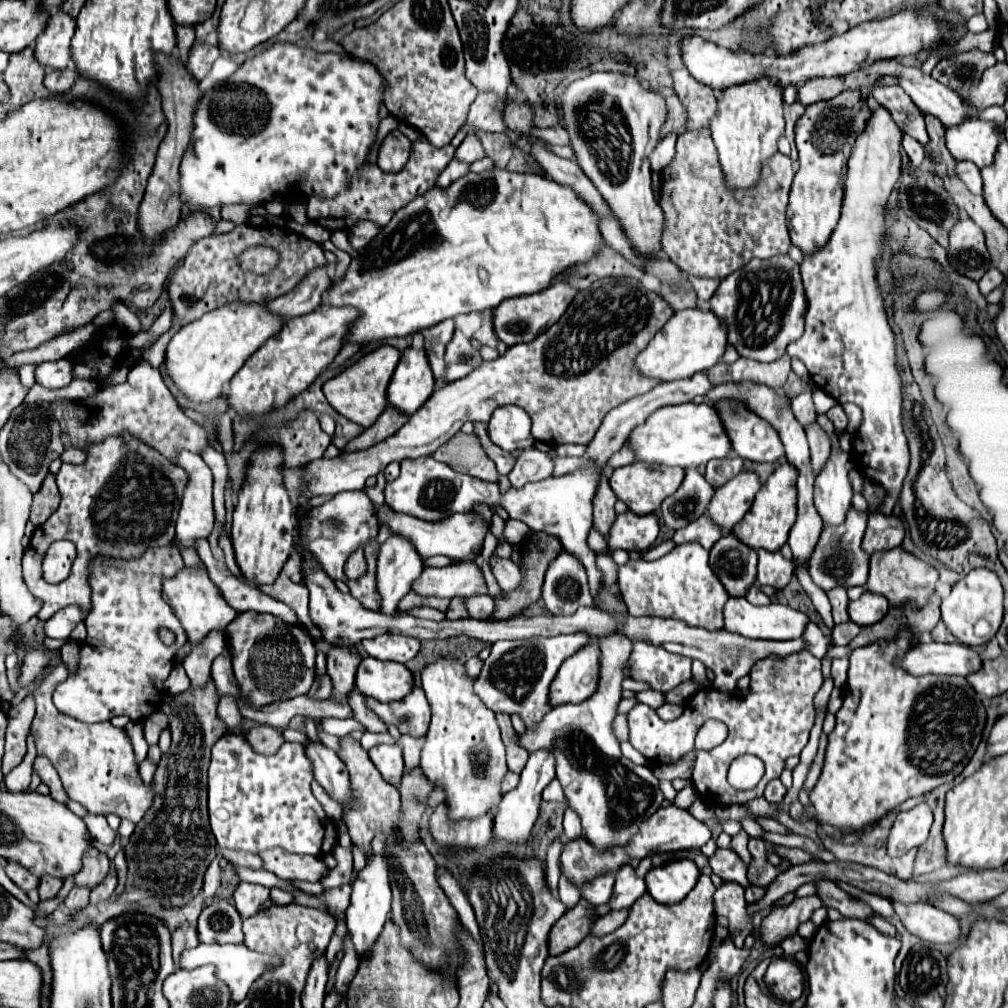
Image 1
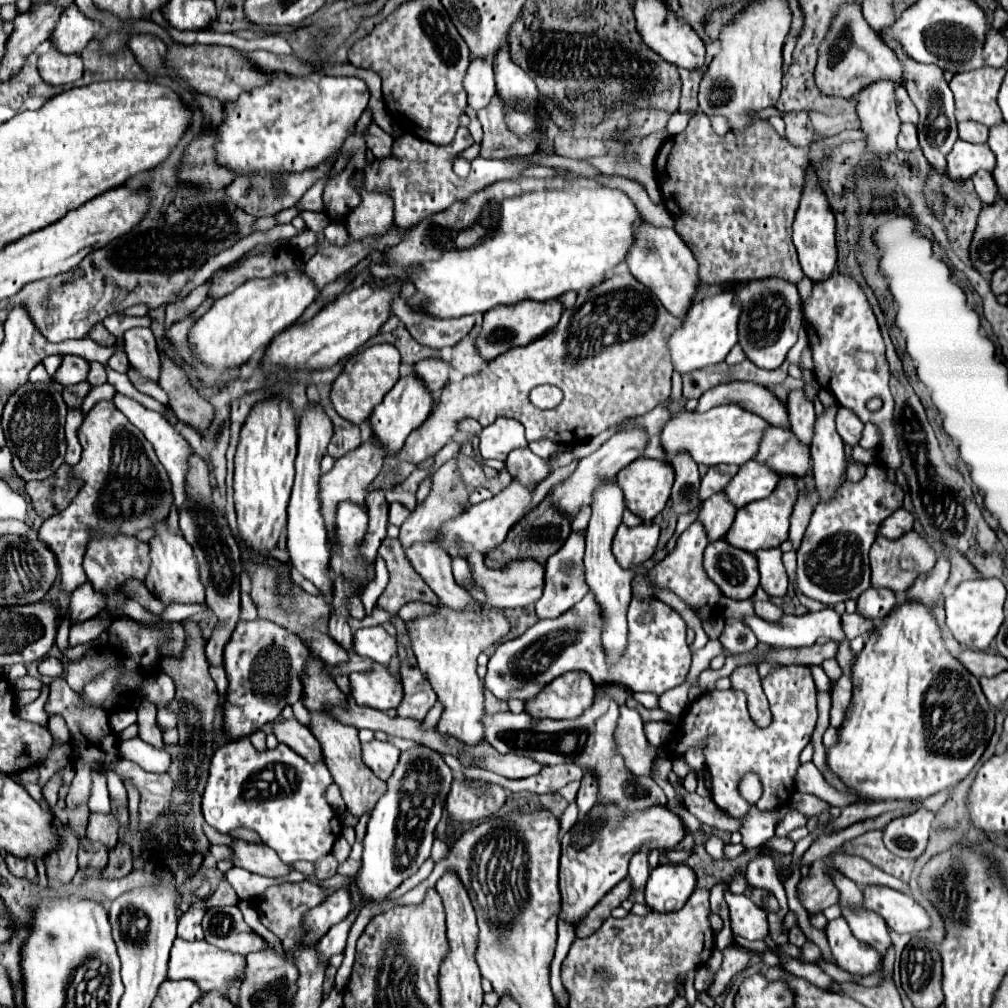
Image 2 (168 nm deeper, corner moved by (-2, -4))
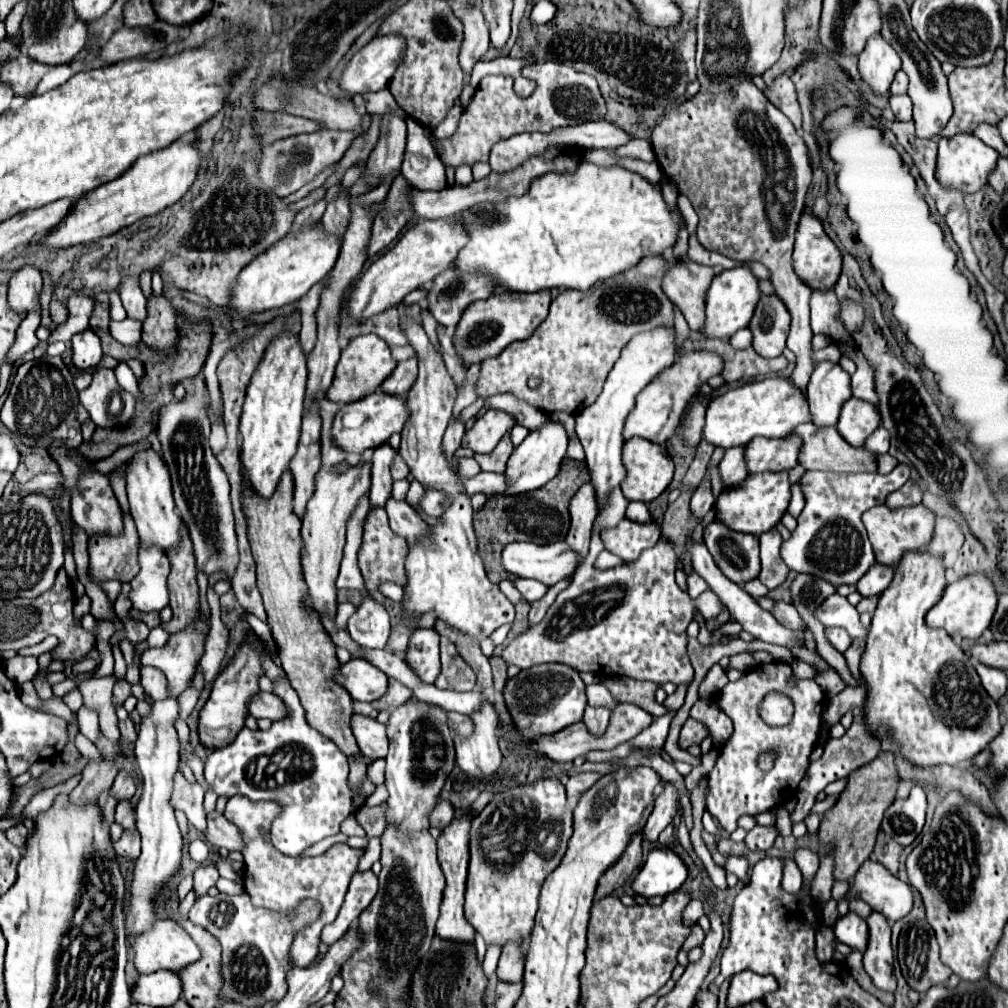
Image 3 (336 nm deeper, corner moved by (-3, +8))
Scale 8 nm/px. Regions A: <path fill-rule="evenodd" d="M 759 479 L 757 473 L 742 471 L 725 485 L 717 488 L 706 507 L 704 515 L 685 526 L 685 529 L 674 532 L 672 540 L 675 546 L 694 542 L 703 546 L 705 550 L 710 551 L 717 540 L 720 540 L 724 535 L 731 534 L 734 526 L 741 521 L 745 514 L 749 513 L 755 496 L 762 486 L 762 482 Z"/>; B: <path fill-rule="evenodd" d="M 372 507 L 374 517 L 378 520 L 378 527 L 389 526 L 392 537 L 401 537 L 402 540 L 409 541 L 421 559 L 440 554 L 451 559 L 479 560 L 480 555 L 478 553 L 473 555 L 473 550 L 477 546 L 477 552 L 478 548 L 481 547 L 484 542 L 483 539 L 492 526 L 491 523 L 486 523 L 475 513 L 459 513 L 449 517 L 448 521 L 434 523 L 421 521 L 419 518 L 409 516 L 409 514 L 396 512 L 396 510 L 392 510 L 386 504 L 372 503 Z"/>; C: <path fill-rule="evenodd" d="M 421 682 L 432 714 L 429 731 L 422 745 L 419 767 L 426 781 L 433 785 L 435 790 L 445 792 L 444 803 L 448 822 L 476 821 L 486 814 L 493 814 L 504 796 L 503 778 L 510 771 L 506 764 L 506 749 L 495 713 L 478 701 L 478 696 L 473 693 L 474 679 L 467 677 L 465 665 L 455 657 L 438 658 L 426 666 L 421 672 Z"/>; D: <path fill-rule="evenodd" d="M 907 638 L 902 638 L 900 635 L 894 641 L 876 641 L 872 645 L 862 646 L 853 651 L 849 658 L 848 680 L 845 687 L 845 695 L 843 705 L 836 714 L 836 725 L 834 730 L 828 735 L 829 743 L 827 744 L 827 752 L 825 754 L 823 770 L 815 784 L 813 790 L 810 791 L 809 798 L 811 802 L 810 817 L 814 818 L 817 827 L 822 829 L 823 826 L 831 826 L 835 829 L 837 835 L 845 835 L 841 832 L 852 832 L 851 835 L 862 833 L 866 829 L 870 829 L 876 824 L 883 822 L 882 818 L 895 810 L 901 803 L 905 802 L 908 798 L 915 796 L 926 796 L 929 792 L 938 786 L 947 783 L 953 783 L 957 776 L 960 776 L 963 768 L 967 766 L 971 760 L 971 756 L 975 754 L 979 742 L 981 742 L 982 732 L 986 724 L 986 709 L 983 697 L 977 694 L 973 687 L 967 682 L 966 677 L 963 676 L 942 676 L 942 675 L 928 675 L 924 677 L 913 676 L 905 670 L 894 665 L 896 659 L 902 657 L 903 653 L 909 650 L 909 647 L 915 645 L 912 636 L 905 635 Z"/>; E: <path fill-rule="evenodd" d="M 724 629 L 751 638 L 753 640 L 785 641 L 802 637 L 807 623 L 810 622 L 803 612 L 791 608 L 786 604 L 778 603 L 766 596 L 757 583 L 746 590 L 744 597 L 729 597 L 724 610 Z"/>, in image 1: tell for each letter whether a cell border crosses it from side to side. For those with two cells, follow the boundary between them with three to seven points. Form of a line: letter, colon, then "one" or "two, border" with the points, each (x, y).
A: two, border (704, 515), (714, 524), (724, 534)
B: one
C: one
D: one
E: two, border (744, 596), (748, 601), (755, 604), (765, 604), (774, 601)

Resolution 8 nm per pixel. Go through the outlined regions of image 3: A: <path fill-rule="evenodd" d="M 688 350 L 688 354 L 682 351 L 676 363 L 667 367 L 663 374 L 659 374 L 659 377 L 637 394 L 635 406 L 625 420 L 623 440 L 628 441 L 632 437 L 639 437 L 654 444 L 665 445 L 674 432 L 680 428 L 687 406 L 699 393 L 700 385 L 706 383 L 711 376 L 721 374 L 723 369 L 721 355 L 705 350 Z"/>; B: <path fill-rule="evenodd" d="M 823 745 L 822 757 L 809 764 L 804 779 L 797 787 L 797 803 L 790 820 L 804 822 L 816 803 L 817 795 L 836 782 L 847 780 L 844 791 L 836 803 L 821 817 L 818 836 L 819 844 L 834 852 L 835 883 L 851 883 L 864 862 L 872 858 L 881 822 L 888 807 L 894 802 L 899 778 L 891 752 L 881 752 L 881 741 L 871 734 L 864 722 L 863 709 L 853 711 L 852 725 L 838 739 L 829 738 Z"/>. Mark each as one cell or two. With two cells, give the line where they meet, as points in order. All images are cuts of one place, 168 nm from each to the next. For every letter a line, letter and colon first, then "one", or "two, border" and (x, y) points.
A: one
B: two, border (881, 752), (856, 769), (847, 779)

